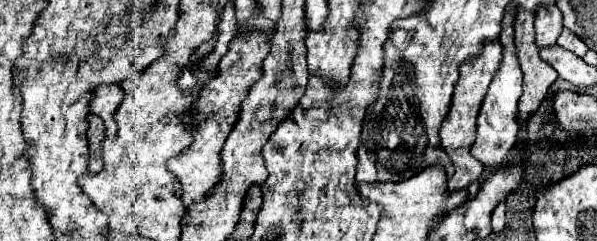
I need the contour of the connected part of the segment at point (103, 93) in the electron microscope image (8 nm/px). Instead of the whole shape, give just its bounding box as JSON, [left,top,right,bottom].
[90,85,122,125]

